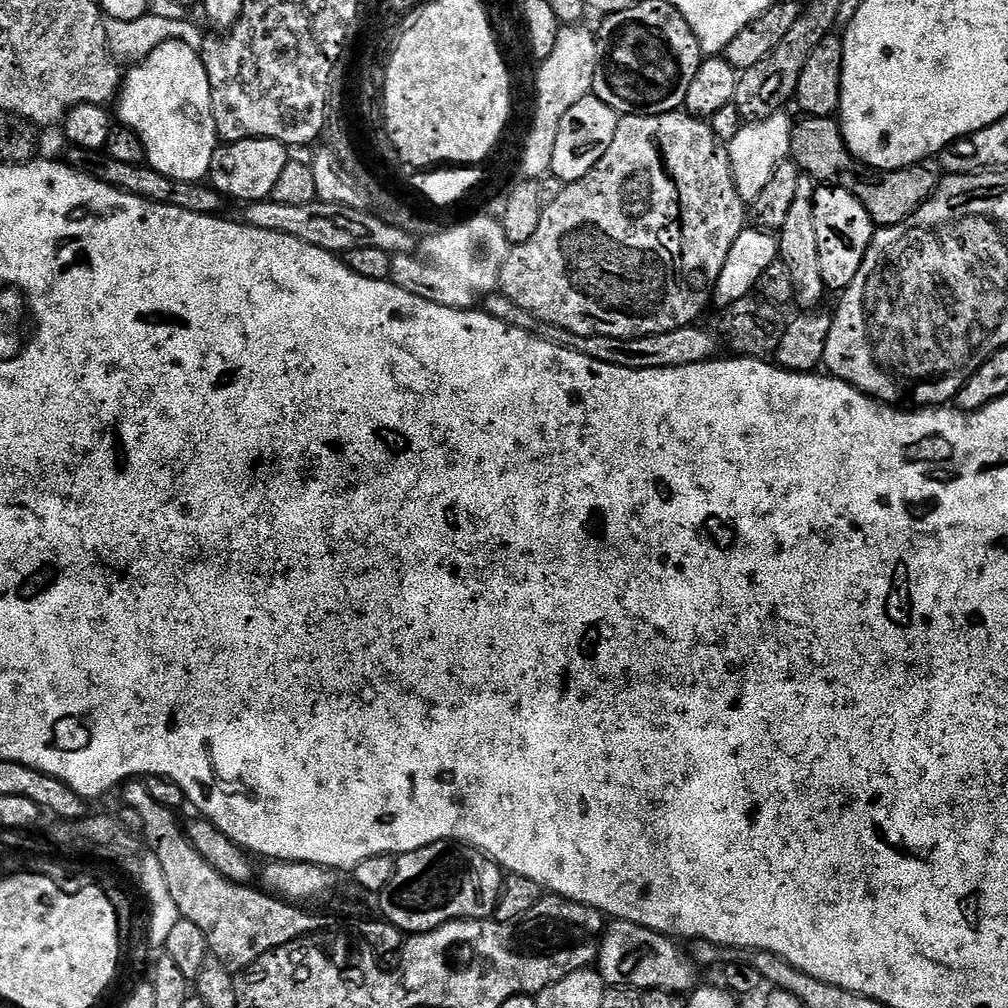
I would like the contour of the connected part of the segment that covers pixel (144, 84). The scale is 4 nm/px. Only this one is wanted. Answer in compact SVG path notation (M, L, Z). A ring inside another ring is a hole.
M182 41L162 42L145 60L127 69L118 93L119 104L119 123L138 134L148 167L158 170L158 174L166 174L166 178L182 182L200 182L207 177L218 147L218 137L210 102L210 78L199 51Z

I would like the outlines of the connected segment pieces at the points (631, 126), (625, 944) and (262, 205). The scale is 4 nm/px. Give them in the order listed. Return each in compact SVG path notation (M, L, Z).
M686 110L667 112L657 116L620 116L618 130L614 130L614 142L610 142L606 154L602 154L602 158L598 158L598 162L592 167L590 174L586 174L582 179L565 186L558 194L558 198L554 198L554 202L544 205L544 213L538 222L538 230L534 230L534 238L515 245L509 251L506 262L500 271L498 288L506 298L510 298L510 302L514 302L514 306L522 306L522 310L534 314L534 318L538 318L542 322L550 322L562 330L570 330L570 334L578 334L579 336L609 336L610 338L638 338L646 334L666 334L666 330L678 330L679 328L696 324L699 321L698 318L703 314L704 307L713 301L716 282L722 272L722 266L726 264L726 254L730 252L730 246L734 244L734 238L738 238L738 234L742 234L744 227L746 227L746 202L738 194L738 190L734 186L734 174L730 166L728 149L721 141L717 140L712 125L707 119L692 116Z
M613 919L600 937L598 971L605 985L614 988L634 988L641 993L657 988L688 994L697 987L698 968L692 963L689 953L685 949L683 952L679 946L675 939L663 936L661 932L643 928L629 920Z
M269 198L255 200L253 204L244 204L241 209L240 216L238 215L241 224L249 224L258 230L290 234L302 242L310 242L310 246L318 246L333 254L343 254L362 246L375 246L378 250L386 250L393 254L415 253L418 248L417 237L412 233L386 222L379 214L364 212L363 207L351 208L331 204L319 198L306 206L285 206L282 202L274 202Z

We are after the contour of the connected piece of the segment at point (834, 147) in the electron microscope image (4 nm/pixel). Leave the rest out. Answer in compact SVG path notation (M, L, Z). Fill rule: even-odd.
M804 116L797 119L792 126L790 146L790 158L803 175L811 176L821 185L841 188L854 194L854 198L866 206L872 223L877 226L903 224L932 196L938 183L938 176L928 166L883 172L881 168L870 168L860 163L846 146L839 123L830 116Z

